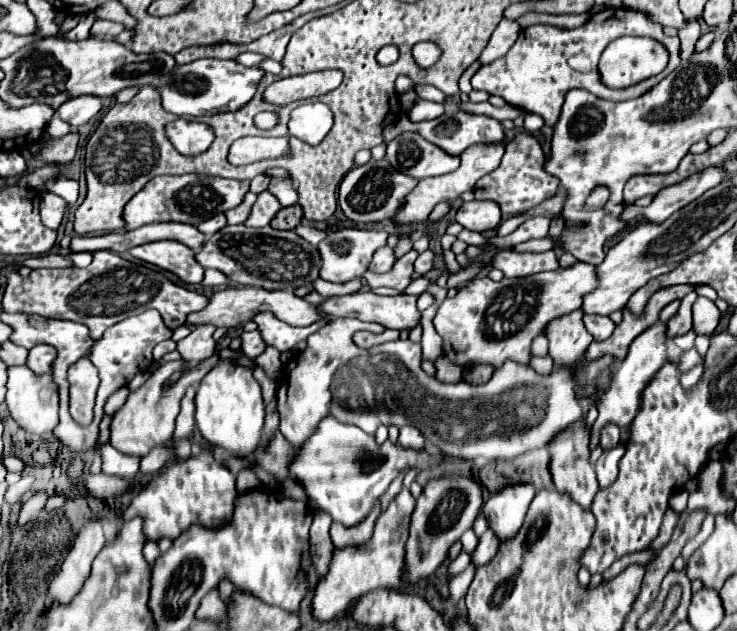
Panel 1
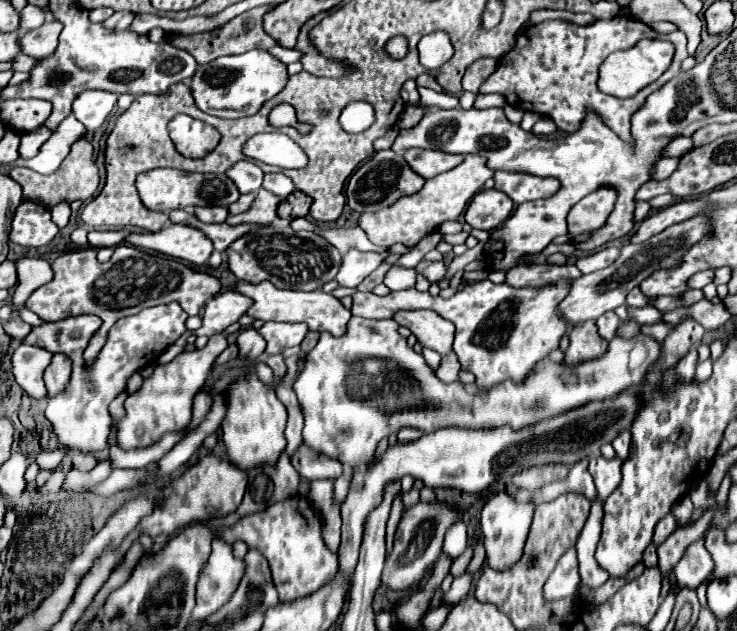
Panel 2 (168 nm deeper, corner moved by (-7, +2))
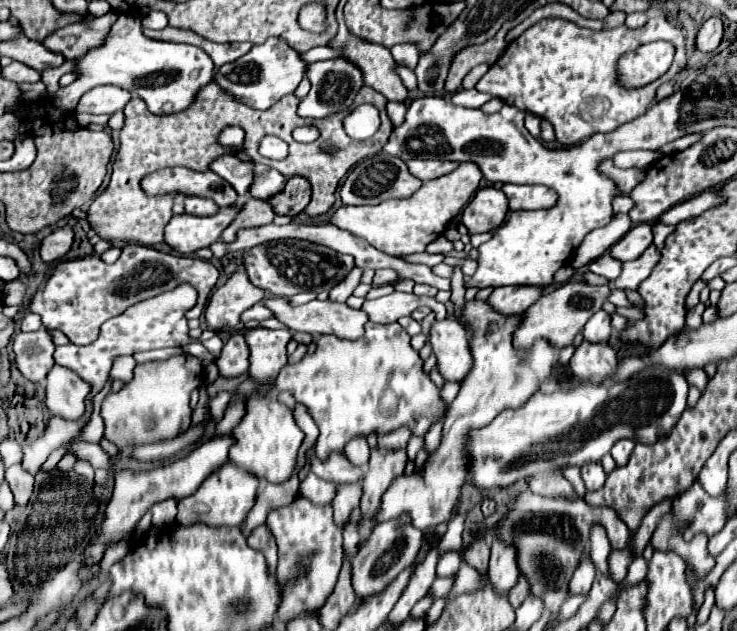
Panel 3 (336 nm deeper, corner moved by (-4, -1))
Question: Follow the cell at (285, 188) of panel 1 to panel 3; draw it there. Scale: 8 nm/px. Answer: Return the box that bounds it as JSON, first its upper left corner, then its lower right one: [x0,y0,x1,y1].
[249,163,287,199]

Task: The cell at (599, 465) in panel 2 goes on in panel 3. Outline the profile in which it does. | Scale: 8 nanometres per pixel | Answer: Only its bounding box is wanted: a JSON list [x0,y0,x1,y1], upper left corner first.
[581,463,607,491]

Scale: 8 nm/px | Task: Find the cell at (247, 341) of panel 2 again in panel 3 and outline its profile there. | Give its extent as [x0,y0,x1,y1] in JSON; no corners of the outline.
[215,333,249,377]

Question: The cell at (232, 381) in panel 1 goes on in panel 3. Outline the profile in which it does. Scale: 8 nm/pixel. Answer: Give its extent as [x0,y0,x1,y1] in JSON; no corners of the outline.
[229,397,303,483]

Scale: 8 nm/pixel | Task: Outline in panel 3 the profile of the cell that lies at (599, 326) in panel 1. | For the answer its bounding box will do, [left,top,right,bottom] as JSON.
[583,311,611,343]

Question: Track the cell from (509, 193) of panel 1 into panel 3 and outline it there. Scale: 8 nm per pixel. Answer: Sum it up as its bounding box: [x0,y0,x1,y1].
[501,183,555,210]

